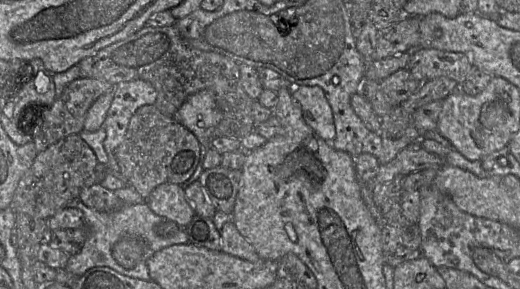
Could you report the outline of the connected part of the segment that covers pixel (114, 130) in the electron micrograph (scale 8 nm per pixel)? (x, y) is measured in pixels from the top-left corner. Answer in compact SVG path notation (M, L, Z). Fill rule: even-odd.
M141 79L121 82L115 86L114 98L103 123L106 131L104 148L109 158L107 166L113 171L120 172L116 150L125 138L132 115L143 105L155 105L156 99L156 89Z

